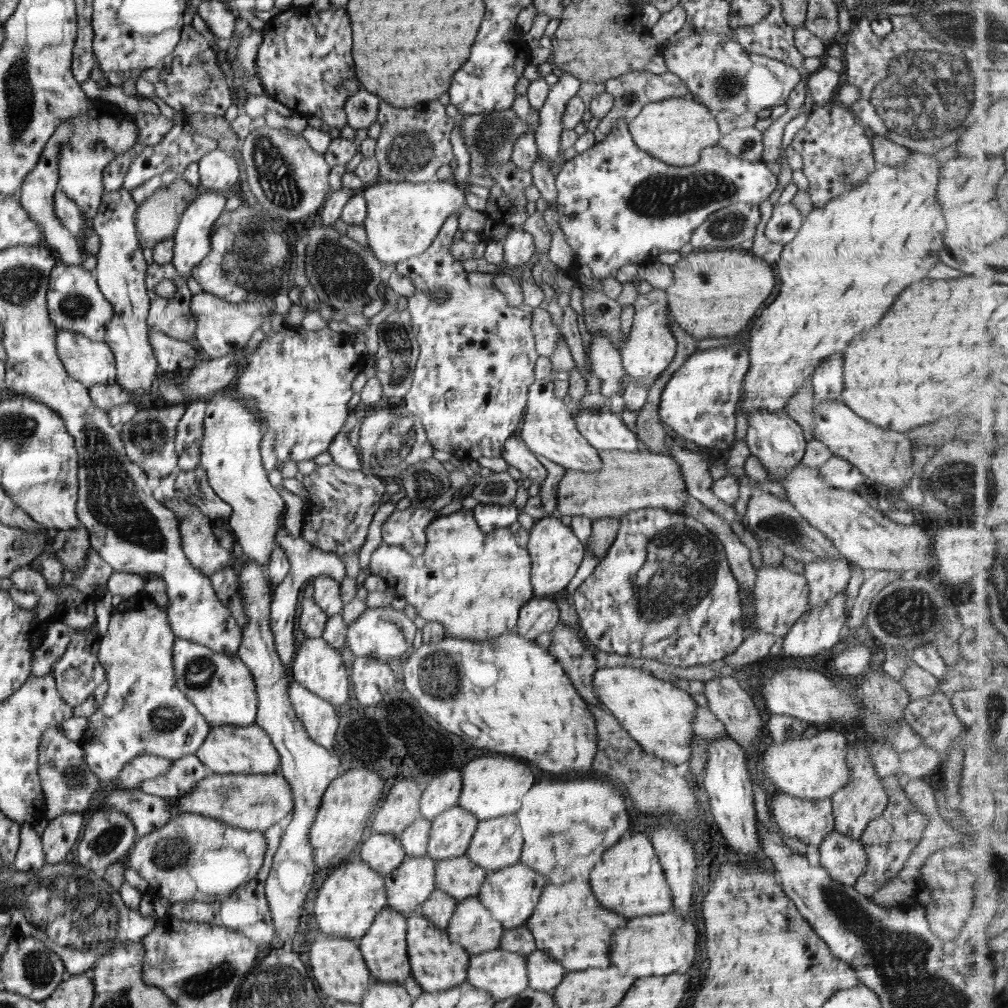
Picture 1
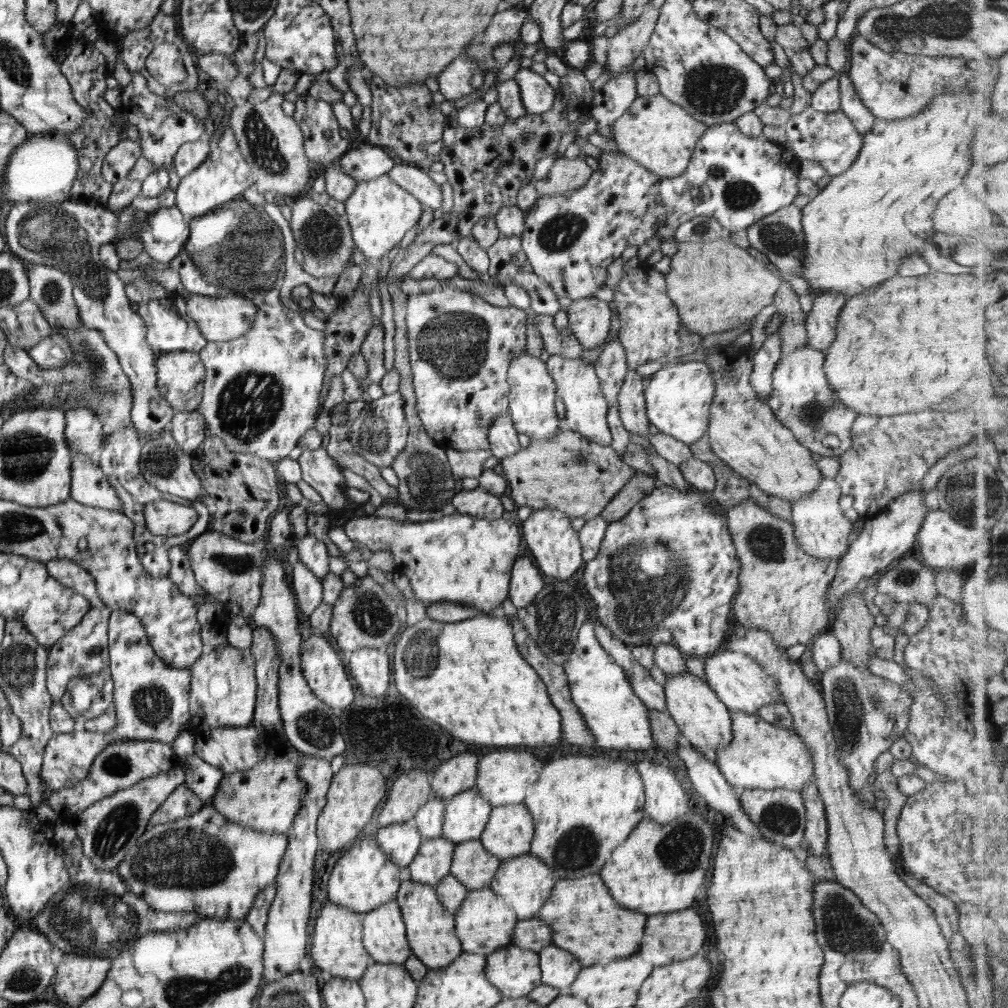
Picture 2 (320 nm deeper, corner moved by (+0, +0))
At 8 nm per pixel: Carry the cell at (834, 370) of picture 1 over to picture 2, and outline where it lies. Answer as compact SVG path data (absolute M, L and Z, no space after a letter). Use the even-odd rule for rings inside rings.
M816 293L813 306L805 320L808 345L824 352L836 336L836 318L844 306L844 296Z

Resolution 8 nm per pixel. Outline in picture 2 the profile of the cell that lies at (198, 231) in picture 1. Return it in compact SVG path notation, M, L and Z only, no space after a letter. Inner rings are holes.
M226 126L222 130L222 136L216 140L216 146L208 153L204 162L190 174L181 178L178 189L175 191L175 207L184 215L187 221L190 221L241 197L246 189L255 185L254 179L255 174L242 156L242 151L239 149L232 128Z

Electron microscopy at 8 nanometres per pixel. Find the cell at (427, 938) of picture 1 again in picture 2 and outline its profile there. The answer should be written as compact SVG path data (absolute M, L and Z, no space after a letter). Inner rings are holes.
M411 881L401 882L397 898L405 922L405 933L411 952L428 968L437 969L449 965L463 952L455 931L455 918L440 902L436 889L427 884Z

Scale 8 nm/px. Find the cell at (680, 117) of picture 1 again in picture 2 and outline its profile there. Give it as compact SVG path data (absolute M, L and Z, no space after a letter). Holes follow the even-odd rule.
M659 93L637 97L612 126L618 151L658 176L676 178L687 168L698 139L707 126L694 119L682 106L670 102Z

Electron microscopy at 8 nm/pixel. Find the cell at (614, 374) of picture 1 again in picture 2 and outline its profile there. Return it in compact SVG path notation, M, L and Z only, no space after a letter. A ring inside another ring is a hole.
M597 297L572 301L567 310L569 329L584 349L602 348L610 332L611 308L609 302Z

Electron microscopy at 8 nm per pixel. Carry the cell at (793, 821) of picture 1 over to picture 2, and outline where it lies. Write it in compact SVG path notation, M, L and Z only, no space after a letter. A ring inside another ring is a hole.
M743 789L739 792L739 801L743 811L758 826L764 837L787 849L793 849L805 836L807 821L803 798L798 791L790 789Z

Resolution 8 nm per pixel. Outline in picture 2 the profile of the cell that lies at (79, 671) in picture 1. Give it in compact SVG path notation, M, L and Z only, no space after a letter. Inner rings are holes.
M106 668L90 678L78 679L72 683L60 703L68 708L77 727L81 727L106 712L113 701L114 685L112 671Z

